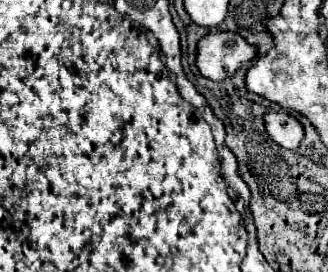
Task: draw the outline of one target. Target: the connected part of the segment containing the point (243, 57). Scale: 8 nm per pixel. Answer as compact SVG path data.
M210 32L198 42L198 70L202 76L222 82L232 78L234 72L242 66L252 62L258 56L258 48L252 46L236 32Z

